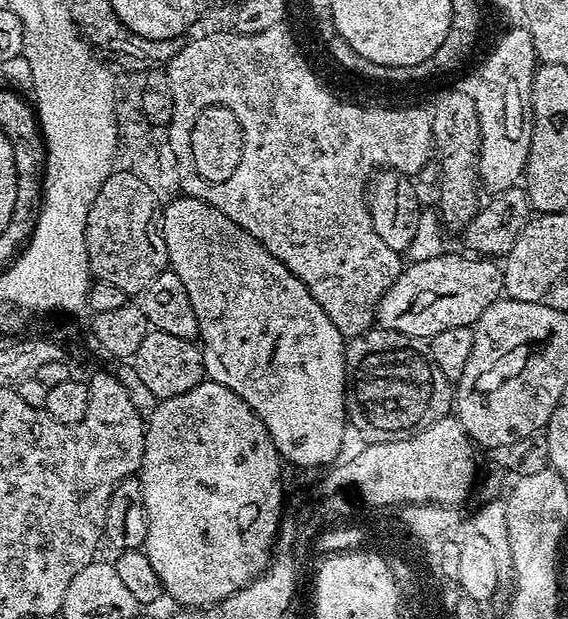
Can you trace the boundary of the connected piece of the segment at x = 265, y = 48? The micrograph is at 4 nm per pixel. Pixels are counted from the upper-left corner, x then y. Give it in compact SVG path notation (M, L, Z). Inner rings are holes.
M281 25L251 35L242 35L238 30L228 29L228 31L218 31L215 35L202 35L199 39L186 41L183 48L170 59L168 66L165 68L166 76L170 79L172 85L172 117L164 128L164 134L168 145L172 147L172 151L176 155L181 194L212 205L217 211L224 213L224 217L231 219L237 227L244 229L260 245L264 245L264 249L268 249L268 253L272 253L272 257L279 259L305 285L308 293L312 293L312 297L320 305L320 309L324 309L324 313L328 313L332 325L336 325L336 329L344 337L363 335L364 332L375 326L378 302L384 297L386 290L401 277L404 270L403 256L399 252L388 248L386 242L373 228L367 203L368 180L379 169L393 169L399 175L409 177L409 175L416 174L429 159L431 162L432 148L434 147L432 115L427 108L425 111L422 107L361 107L358 103L345 103L344 100L337 99L314 76L309 61L302 56L302 51L298 48L293 33L287 27ZM208 106L226 106L239 119L243 131L243 156L240 157L240 163L236 166L236 171L232 173L232 177L219 183L206 181L198 175L196 165L193 164L191 159L192 141L186 143L186 135L192 137L194 119Z

